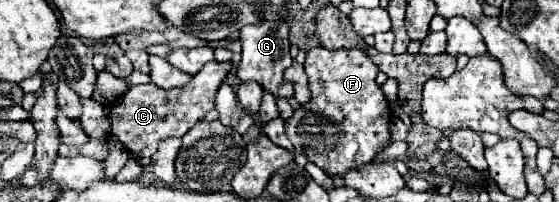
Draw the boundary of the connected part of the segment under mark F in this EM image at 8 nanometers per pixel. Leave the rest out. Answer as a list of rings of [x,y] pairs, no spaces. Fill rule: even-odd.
[[[313,47],[307,51],[305,73],[309,77],[311,101],[293,111],[289,119],[285,119],[285,133],[293,143],[293,153],[305,153],[311,163],[323,169],[329,177],[343,177],[347,171],[369,163],[385,143],[391,141],[391,107],[385,99],[381,87],[377,85],[377,65],[371,57],[359,49],[339,49],[329,51],[323,47]]]

